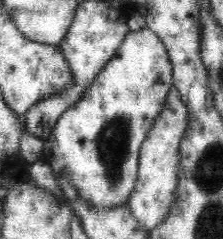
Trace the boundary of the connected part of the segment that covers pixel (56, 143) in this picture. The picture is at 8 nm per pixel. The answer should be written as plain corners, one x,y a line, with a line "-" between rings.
148,27
128,32
113,59
86,88
84,96
58,118
52,132
44,139
43,162
52,167
55,175
65,174
65,178
77,188
79,198
90,206
108,209
126,206
138,180
142,142
164,108
172,87
172,64
160,37

